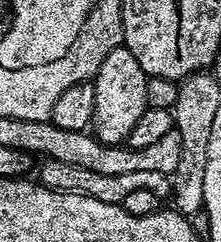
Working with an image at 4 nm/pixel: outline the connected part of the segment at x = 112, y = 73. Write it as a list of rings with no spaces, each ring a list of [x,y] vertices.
[[[117,47],[104,56],[92,85],[94,111],[90,129],[96,140],[103,145],[122,145],[127,142],[130,131],[134,131],[134,123],[138,123],[148,104],[147,82],[148,77],[129,49]]]

